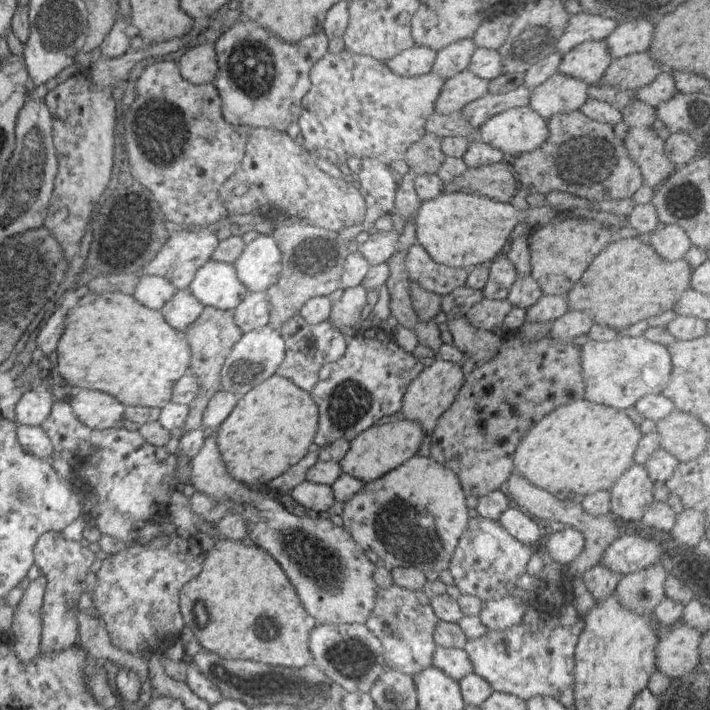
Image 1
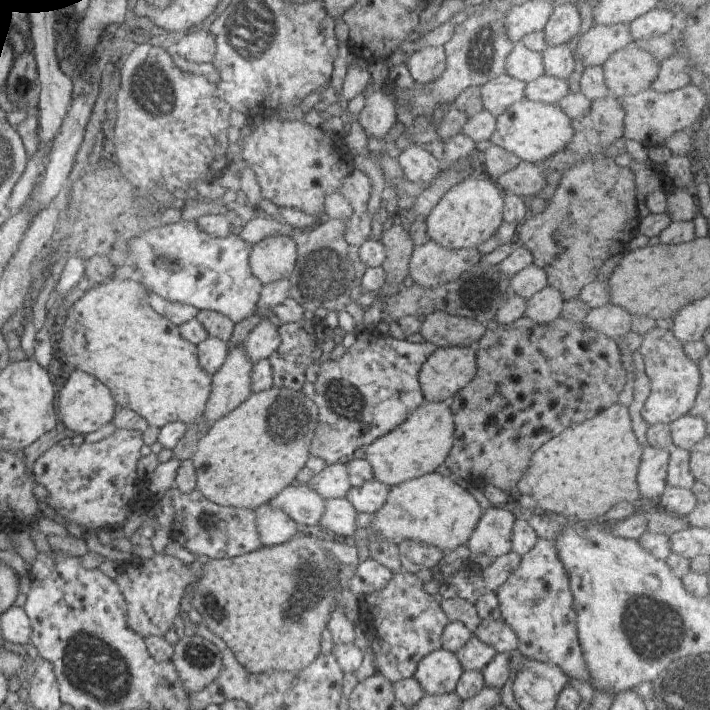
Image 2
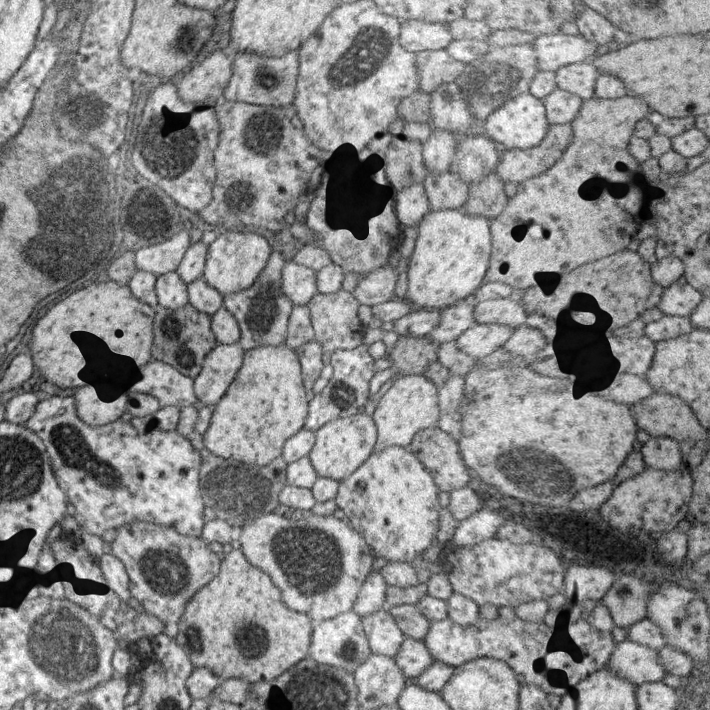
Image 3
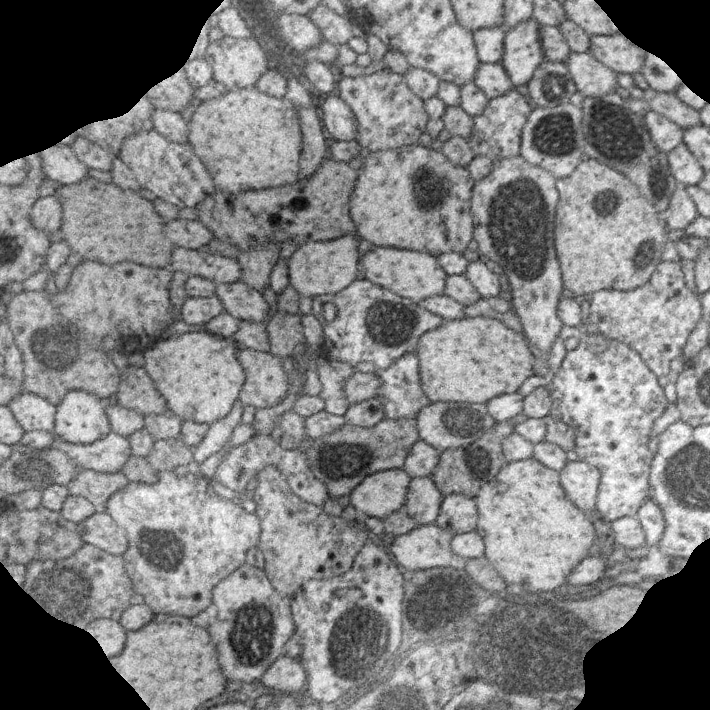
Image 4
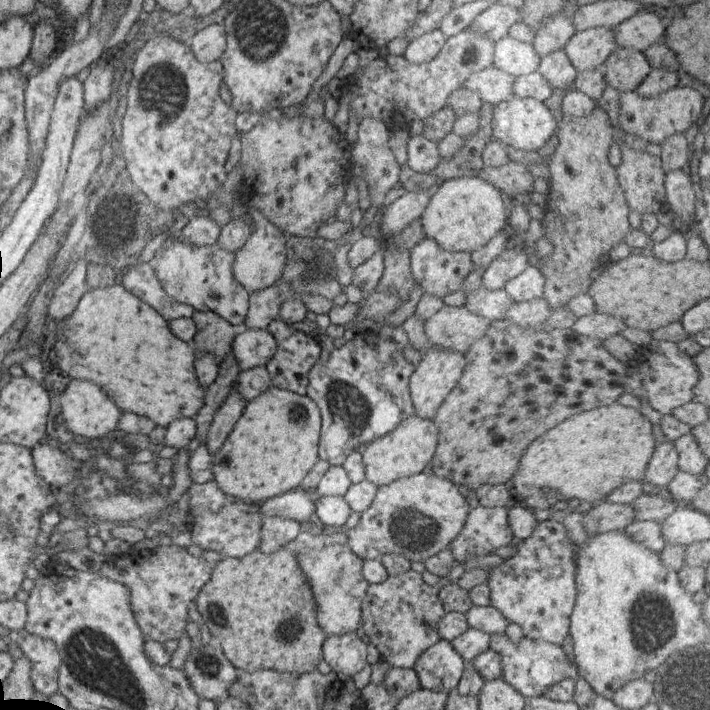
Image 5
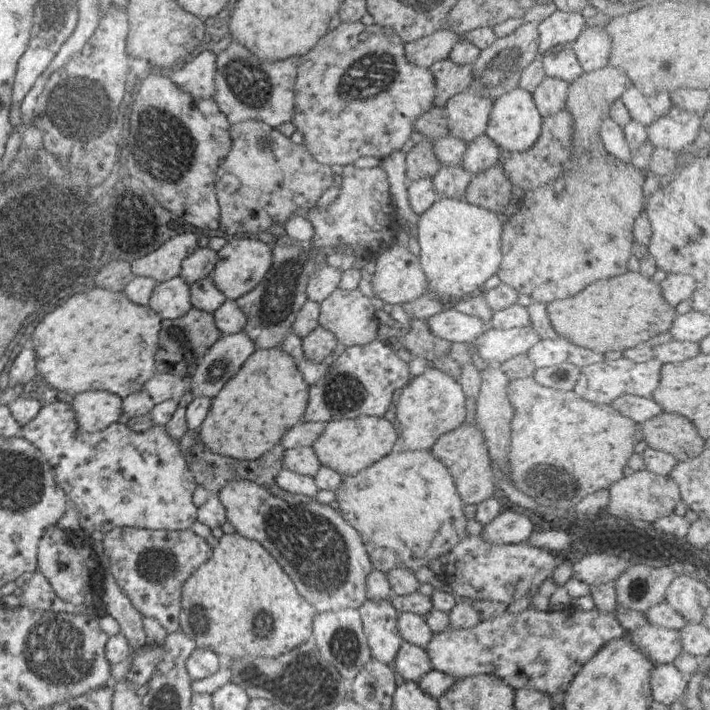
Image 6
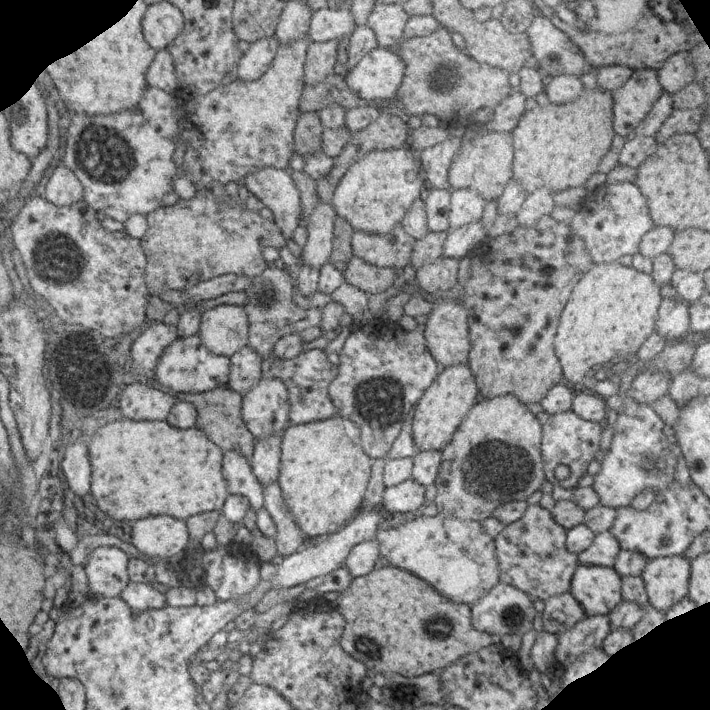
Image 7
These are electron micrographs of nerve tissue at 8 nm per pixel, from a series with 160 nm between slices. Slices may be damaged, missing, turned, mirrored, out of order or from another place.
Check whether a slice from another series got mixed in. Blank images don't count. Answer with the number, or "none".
none

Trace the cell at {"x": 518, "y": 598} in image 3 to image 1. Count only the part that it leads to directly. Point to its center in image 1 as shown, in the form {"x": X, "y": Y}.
{"x": 488, "y": 562}

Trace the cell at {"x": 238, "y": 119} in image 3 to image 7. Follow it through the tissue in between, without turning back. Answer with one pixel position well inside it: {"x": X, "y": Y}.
{"x": 191, "y": 242}

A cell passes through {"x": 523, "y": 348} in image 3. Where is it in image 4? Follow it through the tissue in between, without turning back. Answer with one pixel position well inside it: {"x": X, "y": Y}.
{"x": 184, "y": 232}

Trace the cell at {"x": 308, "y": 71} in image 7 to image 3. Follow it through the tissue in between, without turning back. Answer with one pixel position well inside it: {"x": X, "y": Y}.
{"x": 435, "y": 67}

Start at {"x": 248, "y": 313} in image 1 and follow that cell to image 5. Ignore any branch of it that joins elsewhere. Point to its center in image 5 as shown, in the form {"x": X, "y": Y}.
{"x": 264, "y": 304}

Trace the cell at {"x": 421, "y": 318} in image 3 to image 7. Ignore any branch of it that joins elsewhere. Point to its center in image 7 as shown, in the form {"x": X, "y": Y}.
{"x": 462, "y": 241}

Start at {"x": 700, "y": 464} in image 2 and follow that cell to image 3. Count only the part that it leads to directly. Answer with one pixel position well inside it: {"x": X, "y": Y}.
{"x": 668, "y": 416}

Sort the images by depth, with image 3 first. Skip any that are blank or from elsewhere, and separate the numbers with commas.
3, 6, 4, 1, 7, 5, 2

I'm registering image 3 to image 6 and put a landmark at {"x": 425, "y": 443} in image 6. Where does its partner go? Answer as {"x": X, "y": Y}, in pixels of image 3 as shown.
{"x": 406, "y": 434}

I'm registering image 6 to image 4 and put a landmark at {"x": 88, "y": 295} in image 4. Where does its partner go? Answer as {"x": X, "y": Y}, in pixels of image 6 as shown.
{"x": 594, "y": 240}

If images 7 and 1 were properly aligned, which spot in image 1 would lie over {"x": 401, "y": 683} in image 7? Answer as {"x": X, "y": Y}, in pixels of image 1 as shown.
{"x": 212, "y": 656}

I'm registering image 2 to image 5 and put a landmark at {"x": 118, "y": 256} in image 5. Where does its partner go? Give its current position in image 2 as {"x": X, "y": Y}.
{"x": 115, "y": 254}

